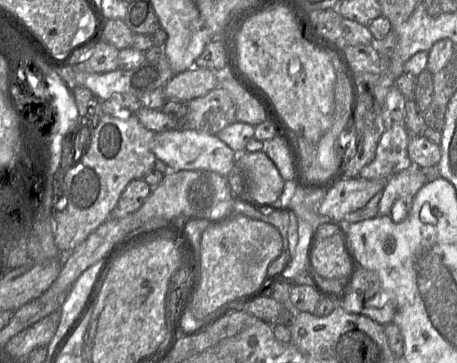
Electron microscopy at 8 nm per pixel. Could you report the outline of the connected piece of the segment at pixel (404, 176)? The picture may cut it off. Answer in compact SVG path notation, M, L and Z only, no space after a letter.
M416 164L392 175L383 189L379 215L389 216L394 222L403 221L412 208L416 193L426 183L424 171Z

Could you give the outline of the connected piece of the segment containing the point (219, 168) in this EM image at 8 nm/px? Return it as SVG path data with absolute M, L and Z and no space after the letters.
M168 130L155 133L153 153L157 159L174 170L212 171L225 177L235 168L239 156L217 135L198 130Z

